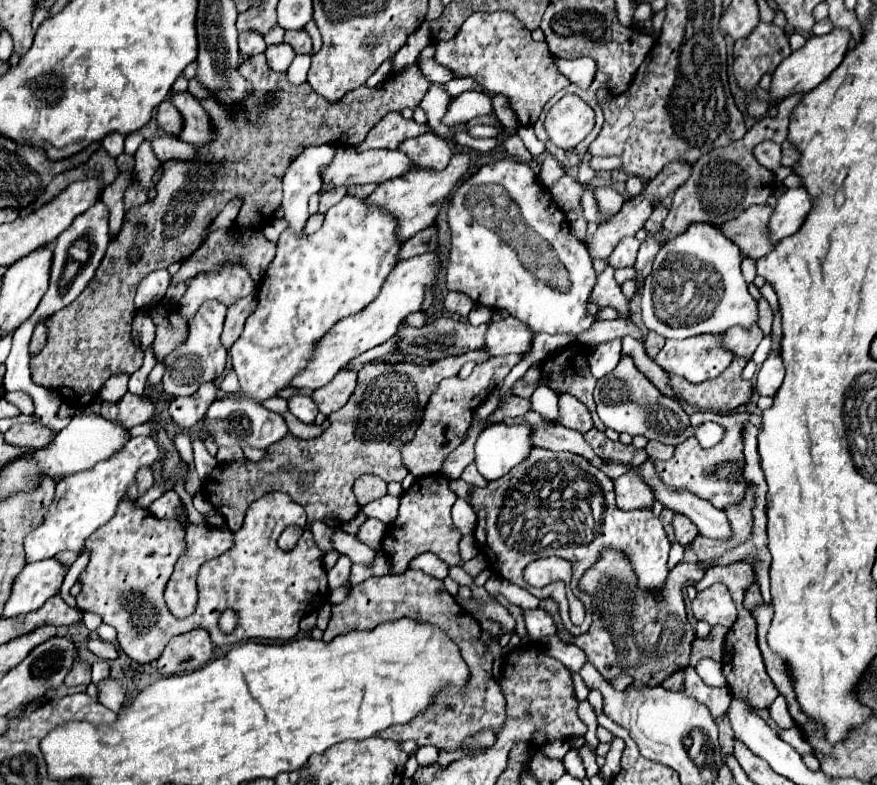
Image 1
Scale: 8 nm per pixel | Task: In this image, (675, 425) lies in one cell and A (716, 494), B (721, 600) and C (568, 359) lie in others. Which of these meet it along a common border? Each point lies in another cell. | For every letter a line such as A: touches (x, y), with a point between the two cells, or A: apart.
A: touches (684, 440)
B: apart
C: touches (595, 406)

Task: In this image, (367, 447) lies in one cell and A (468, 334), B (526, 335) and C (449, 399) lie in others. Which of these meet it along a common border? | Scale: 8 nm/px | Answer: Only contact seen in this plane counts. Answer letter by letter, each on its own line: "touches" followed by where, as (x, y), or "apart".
A: touches (455, 355)
B: touches (486, 352)
C: touches (418, 421)

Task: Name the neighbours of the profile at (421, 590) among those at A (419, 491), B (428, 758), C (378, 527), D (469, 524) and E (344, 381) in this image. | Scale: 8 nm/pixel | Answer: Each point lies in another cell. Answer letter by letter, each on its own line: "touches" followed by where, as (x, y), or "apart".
A: touches (399, 574)
B: touches (430, 745)
C: apart
D: apart
E: apart

